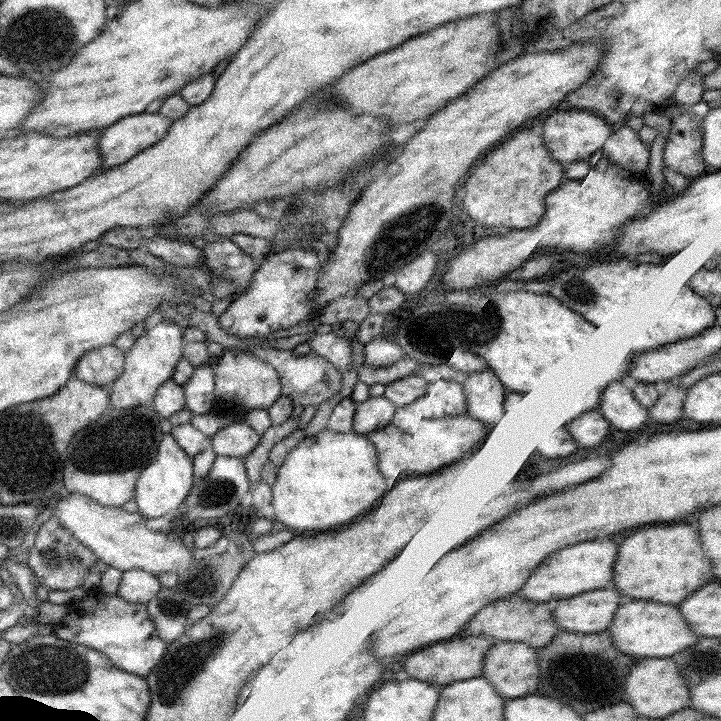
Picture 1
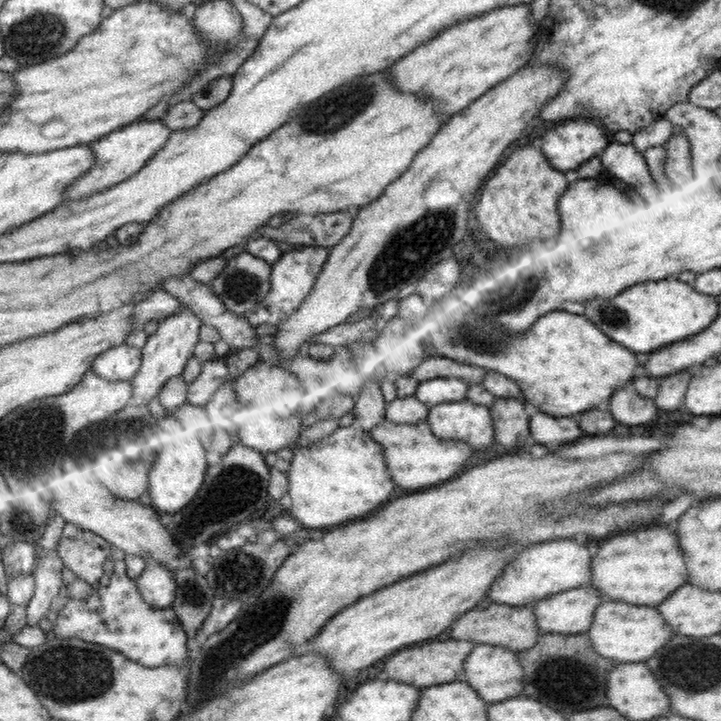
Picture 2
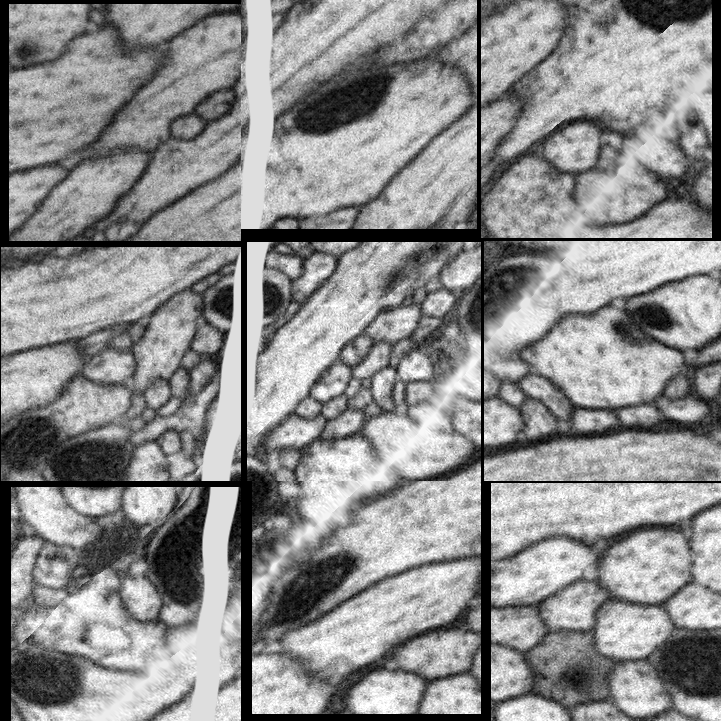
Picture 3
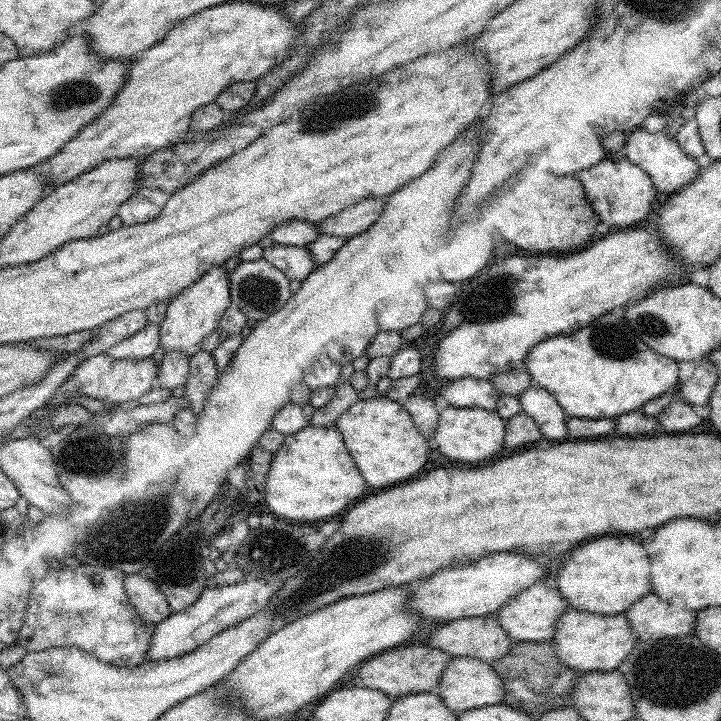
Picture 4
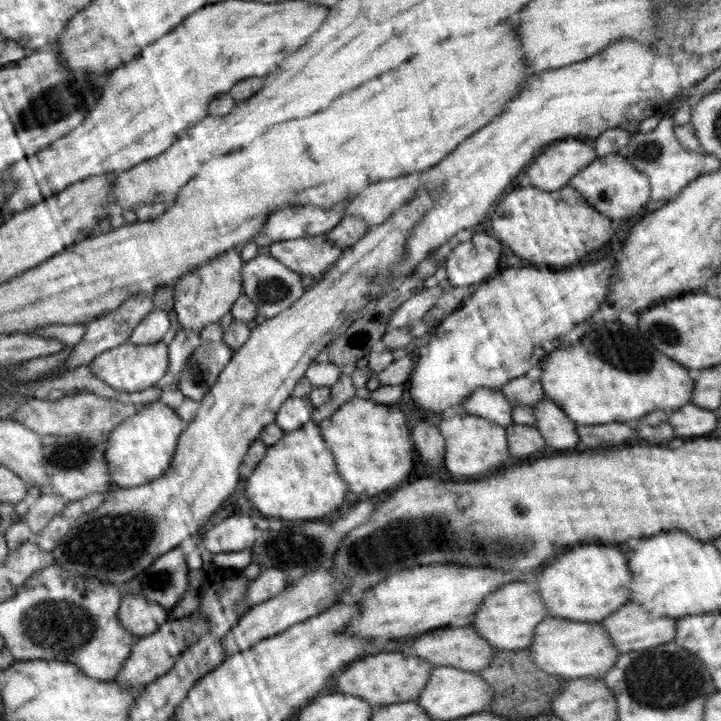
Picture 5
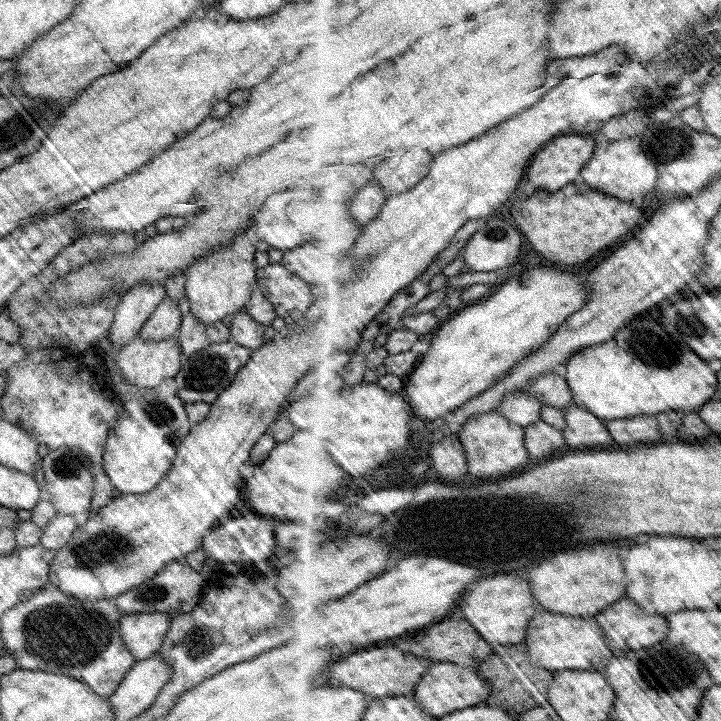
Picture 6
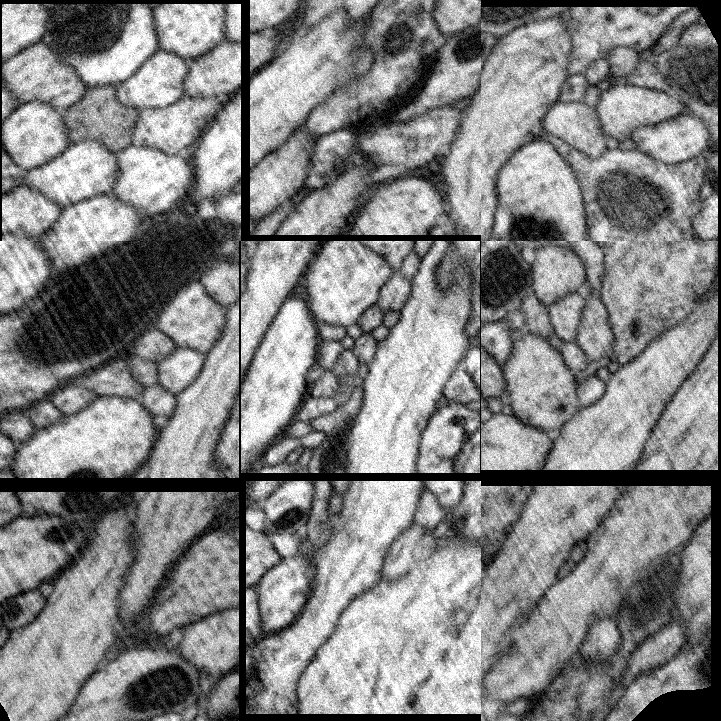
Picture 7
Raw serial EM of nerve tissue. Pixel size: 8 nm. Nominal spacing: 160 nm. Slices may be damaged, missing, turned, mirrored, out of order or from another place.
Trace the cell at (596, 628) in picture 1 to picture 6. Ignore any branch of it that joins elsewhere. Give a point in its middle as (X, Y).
(499, 608)

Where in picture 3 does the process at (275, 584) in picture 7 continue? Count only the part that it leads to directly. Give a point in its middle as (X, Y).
(576, 147)

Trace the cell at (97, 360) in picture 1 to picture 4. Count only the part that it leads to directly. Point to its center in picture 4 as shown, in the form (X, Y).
(140, 346)

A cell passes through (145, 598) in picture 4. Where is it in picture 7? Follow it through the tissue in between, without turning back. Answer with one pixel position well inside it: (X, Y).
(459, 7)

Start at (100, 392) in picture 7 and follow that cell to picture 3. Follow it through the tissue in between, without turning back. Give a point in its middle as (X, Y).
(535, 387)

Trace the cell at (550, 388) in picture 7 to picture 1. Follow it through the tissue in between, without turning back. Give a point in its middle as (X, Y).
(150, 361)

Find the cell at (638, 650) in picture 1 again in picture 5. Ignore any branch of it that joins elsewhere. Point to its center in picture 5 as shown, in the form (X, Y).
(563, 648)

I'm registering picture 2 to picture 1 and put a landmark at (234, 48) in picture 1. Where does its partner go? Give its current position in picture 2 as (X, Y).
(246, 56)

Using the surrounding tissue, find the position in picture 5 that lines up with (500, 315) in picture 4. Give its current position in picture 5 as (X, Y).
(495, 319)

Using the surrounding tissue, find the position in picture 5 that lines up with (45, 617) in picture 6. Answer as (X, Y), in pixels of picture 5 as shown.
(36, 611)

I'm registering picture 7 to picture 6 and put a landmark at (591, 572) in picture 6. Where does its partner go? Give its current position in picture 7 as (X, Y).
(64, 253)

